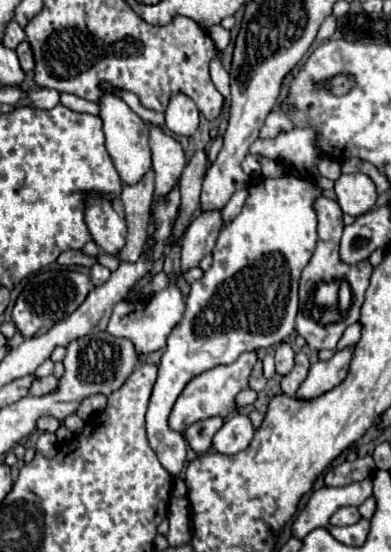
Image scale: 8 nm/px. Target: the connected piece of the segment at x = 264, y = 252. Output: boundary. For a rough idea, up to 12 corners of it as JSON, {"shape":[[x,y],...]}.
{"shape":[[259,176],[167,338],[147,436],[197,374],[295,332],[315,252],[313,178]]}

